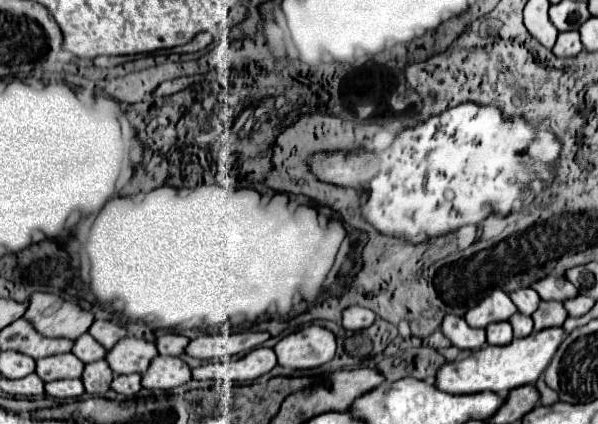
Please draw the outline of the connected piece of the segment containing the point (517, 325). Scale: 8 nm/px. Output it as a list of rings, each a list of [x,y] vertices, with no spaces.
[[[515,313],[509,317],[509,323],[513,327],[513,337],[527,337],[533,331],[533,319],[523,315],[523,313]]]

